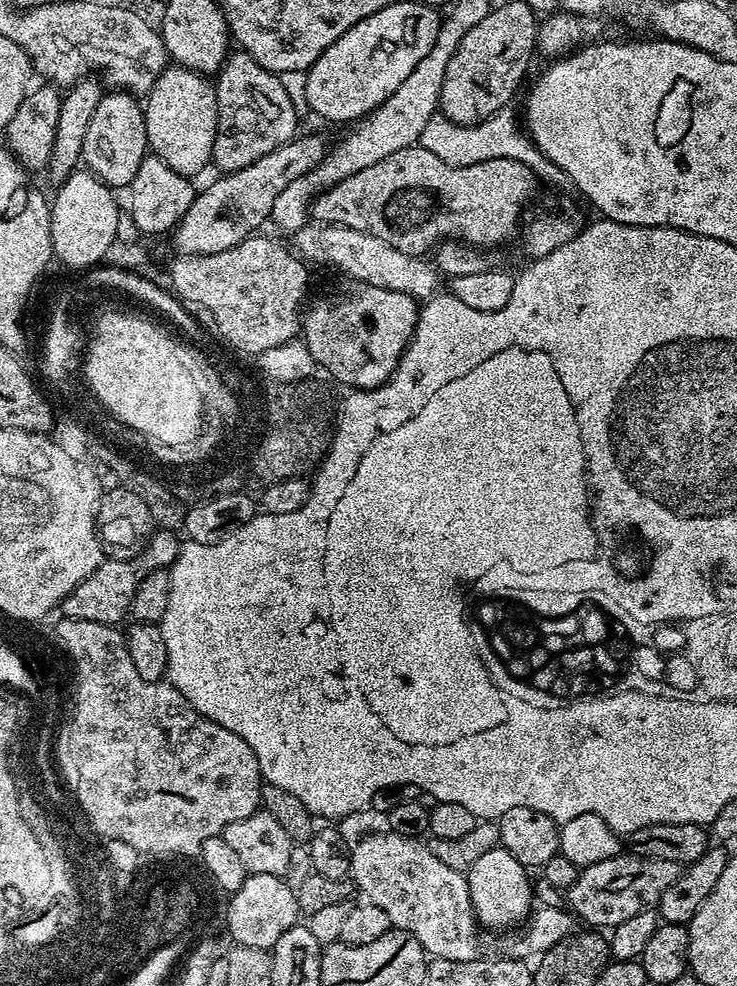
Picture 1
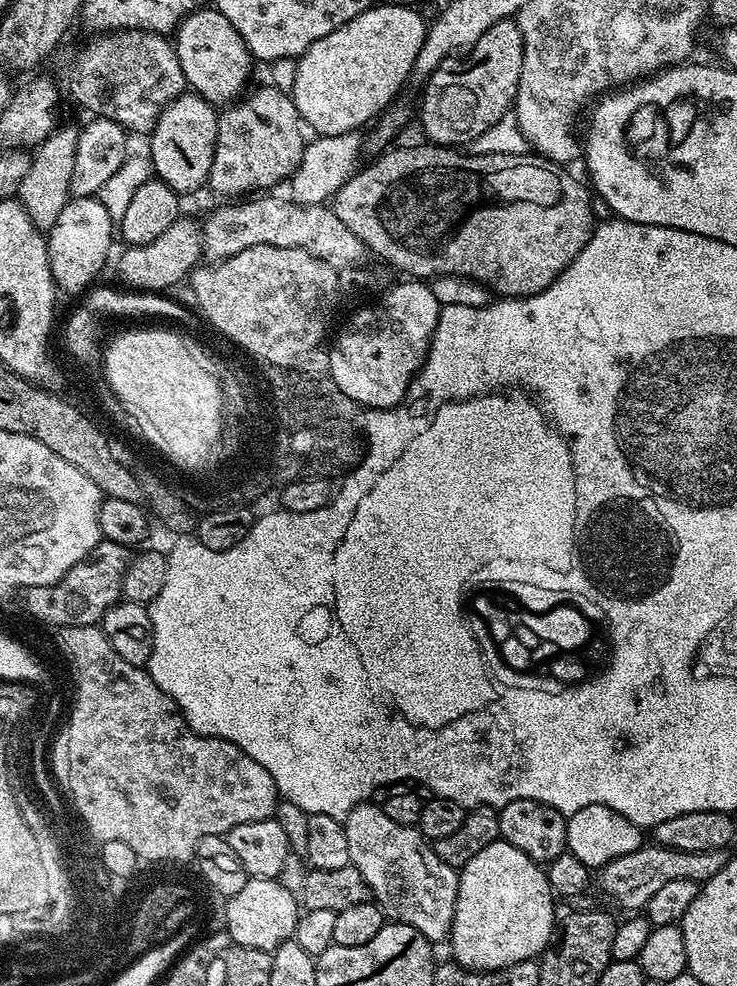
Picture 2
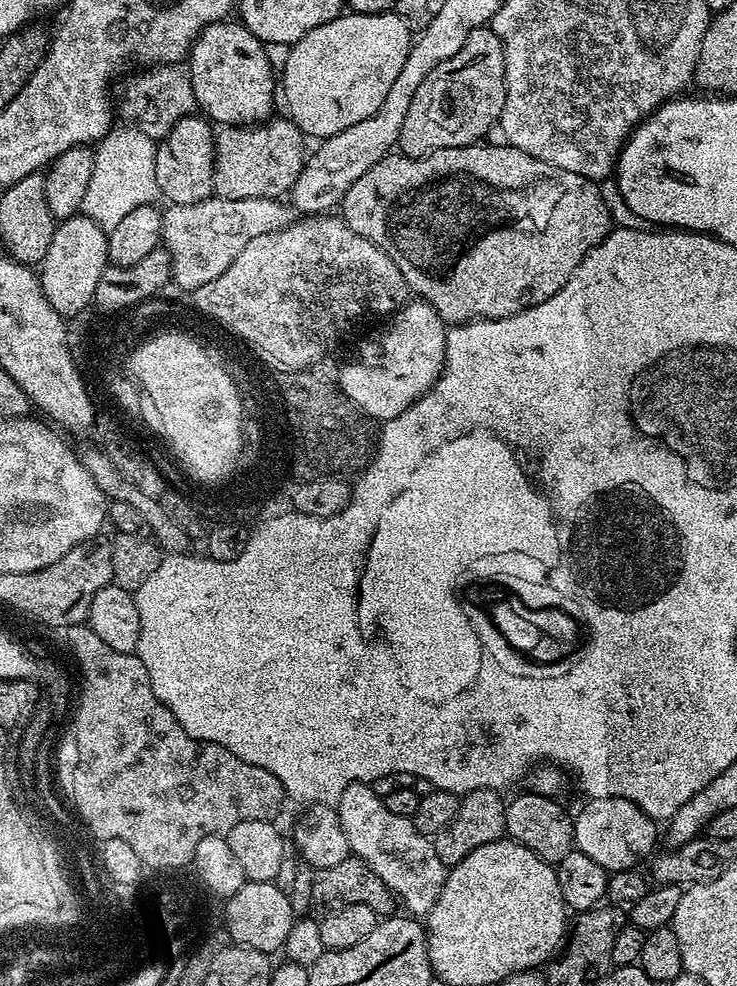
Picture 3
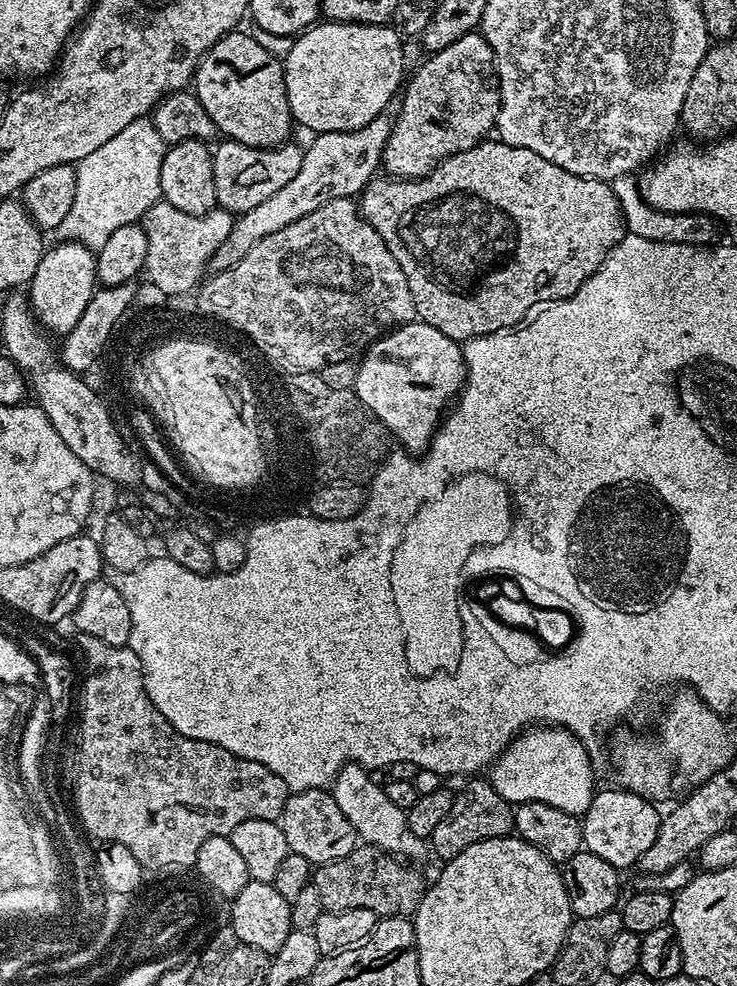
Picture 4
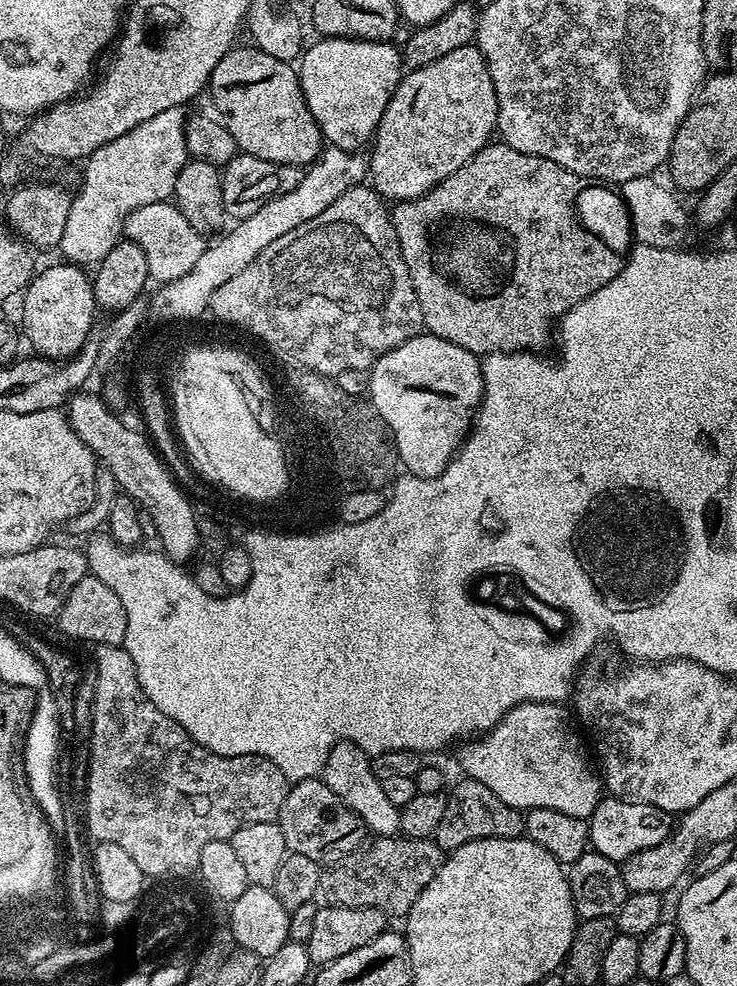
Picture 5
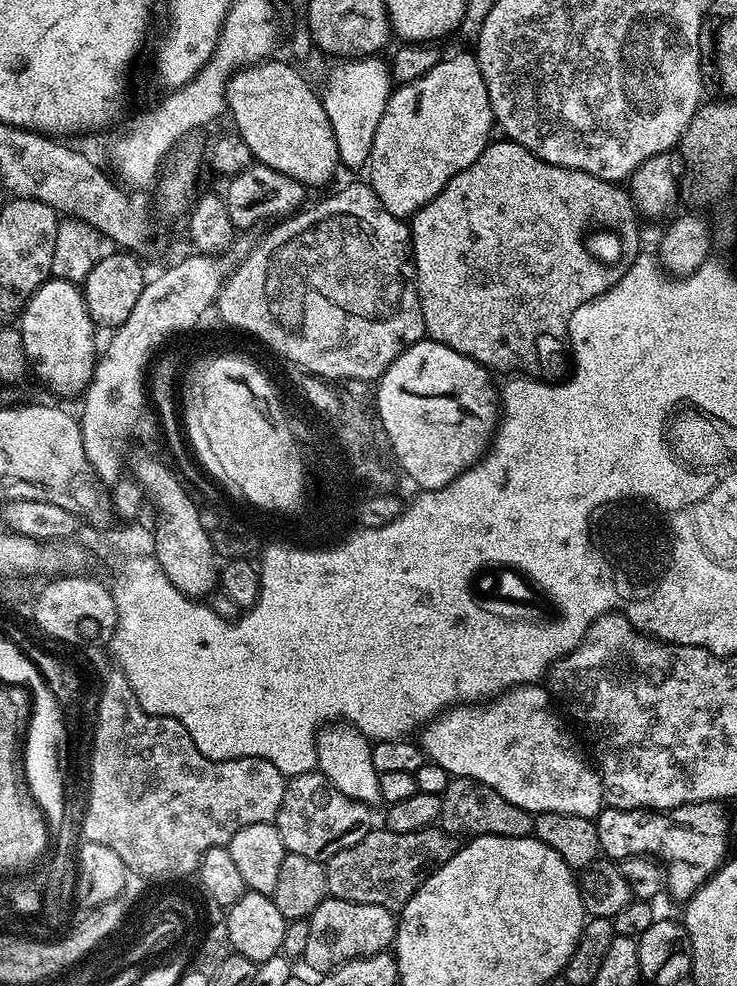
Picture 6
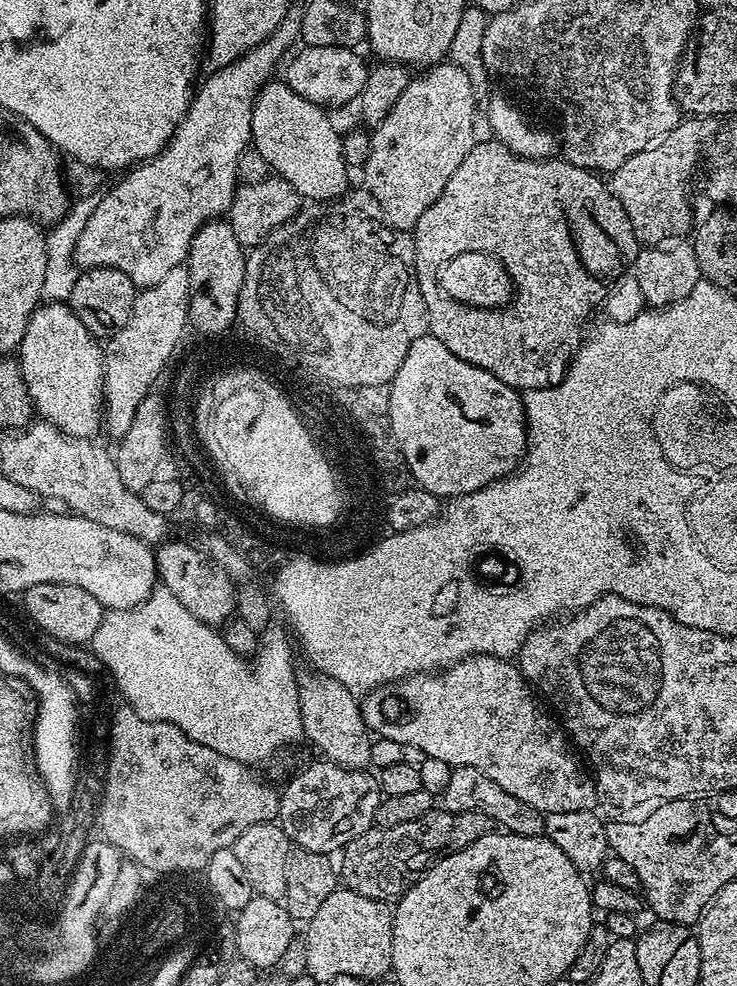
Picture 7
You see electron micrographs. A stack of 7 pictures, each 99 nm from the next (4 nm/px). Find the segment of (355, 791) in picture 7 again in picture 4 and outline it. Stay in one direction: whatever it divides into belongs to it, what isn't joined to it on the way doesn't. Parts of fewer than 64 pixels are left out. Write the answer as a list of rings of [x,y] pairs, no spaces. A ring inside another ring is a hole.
[[[323,788],[292,792],[285,802],[278,823],[282,834],[286,834],[289,853],[301,855],[312,866],[338,862],[338,858],[346,858],[346,854],[350,854],[358,846],[356,831],[350,826],[342,810],[338,810],[338,802],[334,802],[331,791]]]

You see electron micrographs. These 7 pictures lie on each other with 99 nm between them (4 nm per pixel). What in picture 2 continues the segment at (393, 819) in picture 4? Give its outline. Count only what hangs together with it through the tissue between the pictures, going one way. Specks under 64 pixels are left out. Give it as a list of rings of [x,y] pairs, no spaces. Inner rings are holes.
[[[376,802],[354,806],[342,823],[350,846],[352,867],[362,874],[371,899],[380,905],[389,921],[414,926],[426,939],[447,941],[458,898],[457,869],[438,858],[435,847],[425,840],[419,827],[398,826]]]

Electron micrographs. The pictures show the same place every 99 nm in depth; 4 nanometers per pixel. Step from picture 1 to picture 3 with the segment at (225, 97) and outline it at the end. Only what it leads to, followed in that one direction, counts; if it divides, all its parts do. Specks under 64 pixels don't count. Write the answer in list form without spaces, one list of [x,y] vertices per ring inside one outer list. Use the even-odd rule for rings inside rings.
[[[269,118],[251,126],[224,126],[215,133],[214,192],[222,198],[266,198],[289,195],[302,174],[306,137],[291,119]]]

